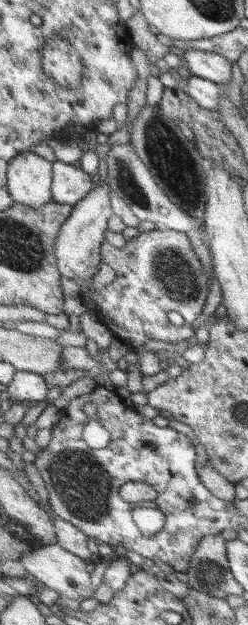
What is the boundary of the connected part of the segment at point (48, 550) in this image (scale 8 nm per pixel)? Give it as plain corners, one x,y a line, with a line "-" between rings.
58,543
40,546
40,548
30,550
30,552
26,552
22,556
20,562
24,565
24,569
28,572
30,579
34,582
41,583
50,590
56,590
61,596
77,600
78,602
94,596
96,587
92,585
92,580
90,580
88,562
80,558
80,556
64,550

